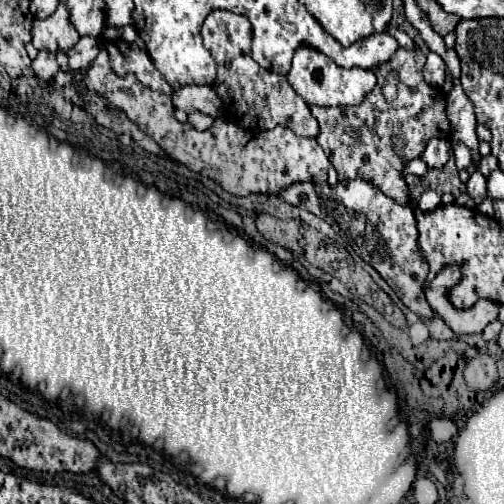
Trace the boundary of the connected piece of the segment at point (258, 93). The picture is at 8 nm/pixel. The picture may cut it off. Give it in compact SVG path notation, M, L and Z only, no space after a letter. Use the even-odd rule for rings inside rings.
M211 11L201 29L203 45L209 49L217 63L217 79L213 83L215 91L223 99L225 113L235 117L243 129L273 129L275 125L291 127L301 137L317 137L319 125L311 115L307 103L295 93L289 81L273 71L259 67L251 57L253 29L247 17L235 15L231 11Z

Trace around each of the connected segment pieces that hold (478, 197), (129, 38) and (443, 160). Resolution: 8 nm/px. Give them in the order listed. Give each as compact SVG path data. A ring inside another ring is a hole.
M477 169L469 181L467 181L467 193L475 199L475 203L479 205L485 199L485 187L487 187L487 179L483 177L483 173Z
M105 25L103 33L101 33L101 47L105 47L109 51L111 67L117 75L135 73L135 77L143 85L171 95L171 87L161 77L161 73L155 69L153 61L149 59L147 51L143 47L143 41L133 25L127 25L121 29L111 29Z
M431 139L425 147L425 151L419 155L419 159L429 169L443 169L451 157L451 145L445 139Z

